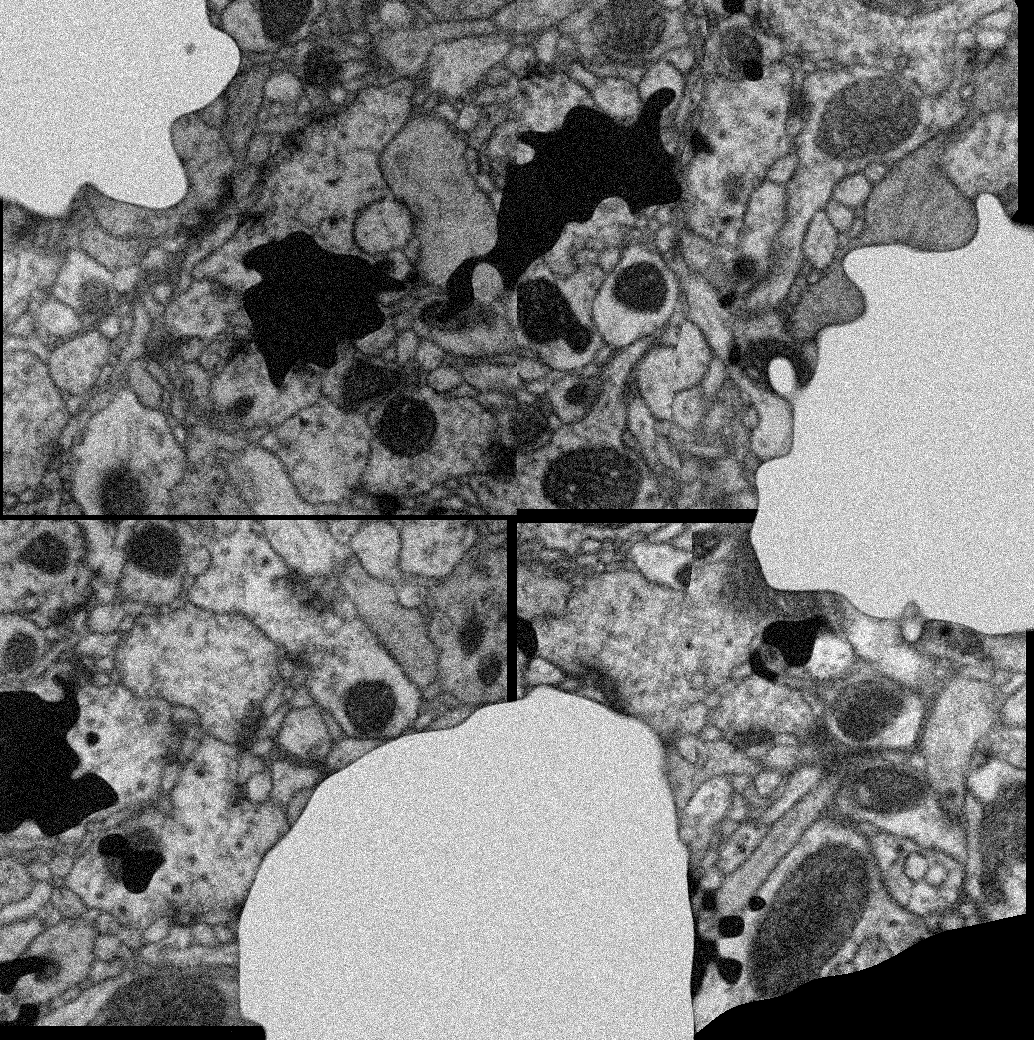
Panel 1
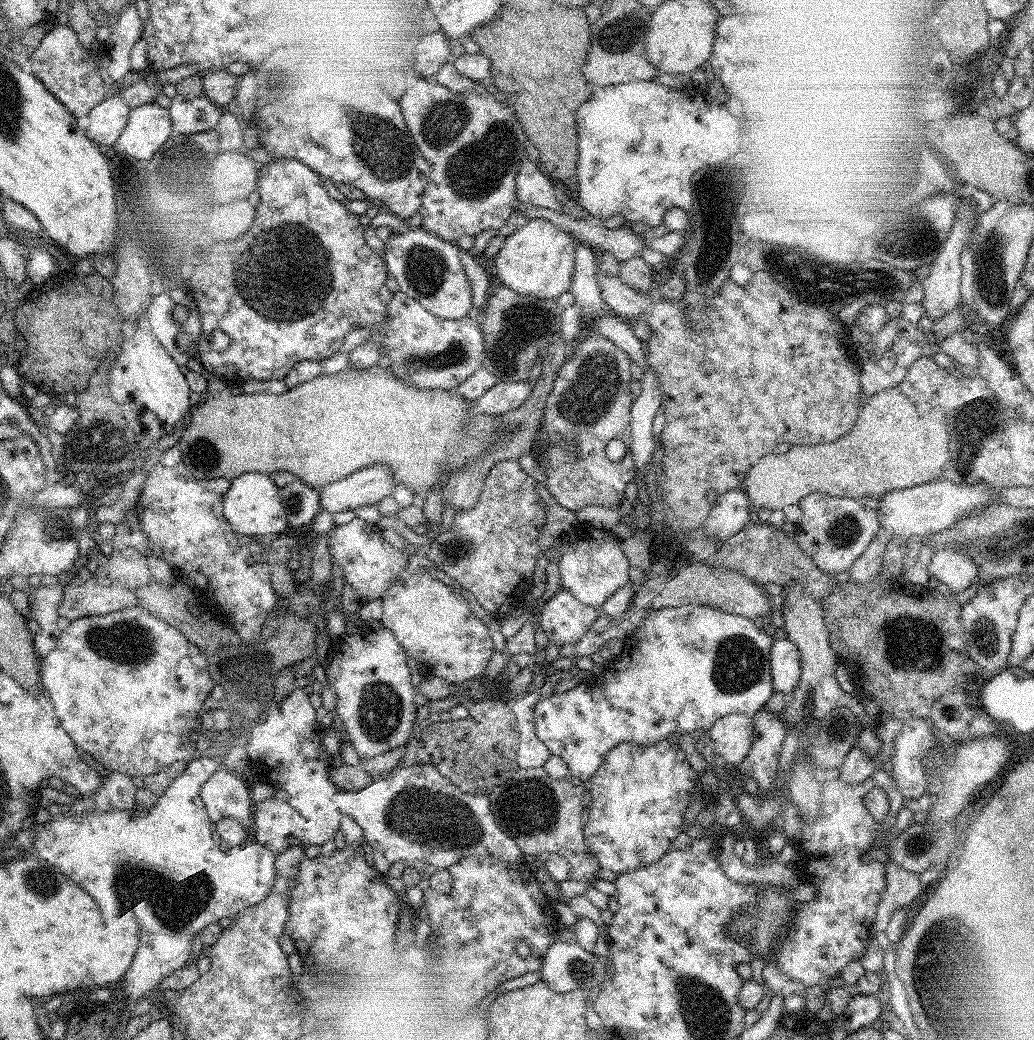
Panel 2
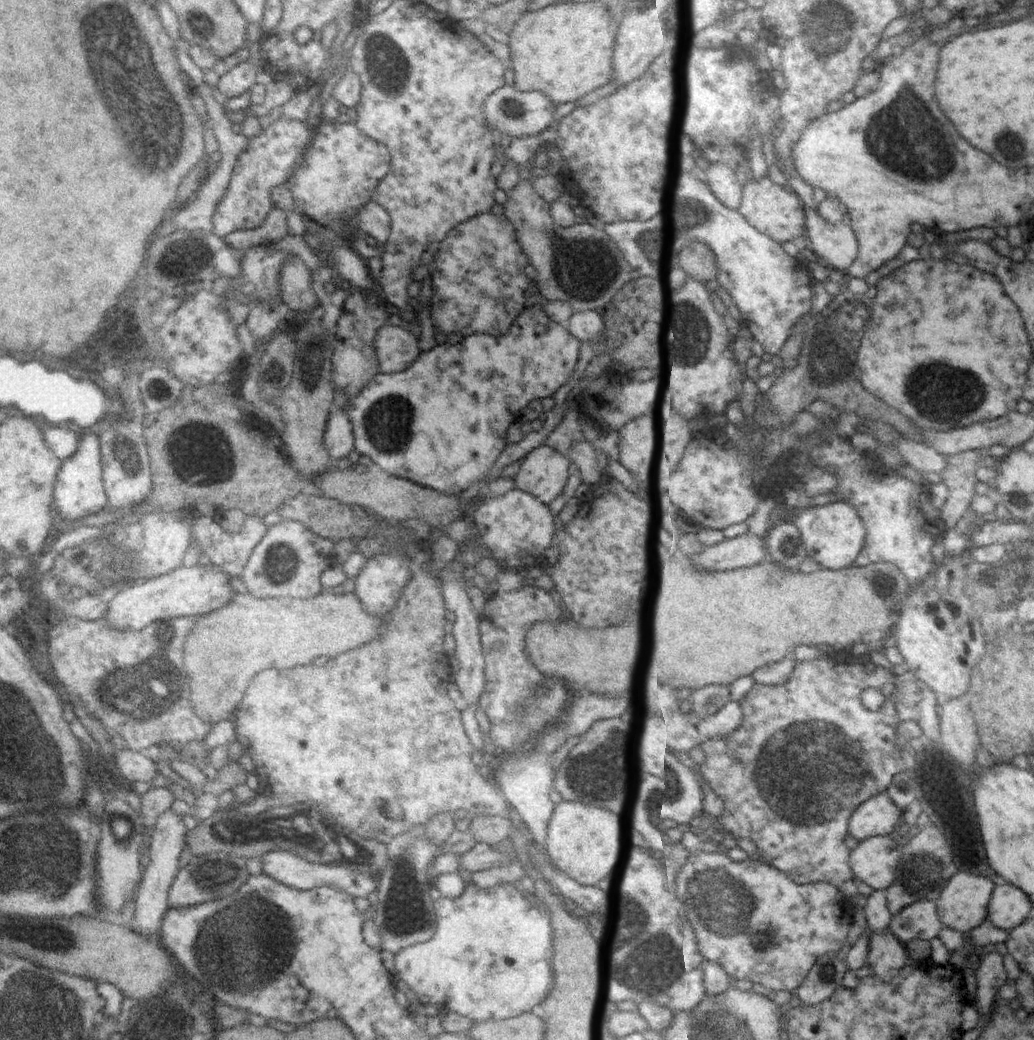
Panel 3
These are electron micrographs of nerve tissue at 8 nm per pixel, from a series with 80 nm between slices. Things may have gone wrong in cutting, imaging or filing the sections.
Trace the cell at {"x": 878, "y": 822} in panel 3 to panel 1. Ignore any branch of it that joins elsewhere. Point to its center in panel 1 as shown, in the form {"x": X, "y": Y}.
{"x": 619, "y": 98}

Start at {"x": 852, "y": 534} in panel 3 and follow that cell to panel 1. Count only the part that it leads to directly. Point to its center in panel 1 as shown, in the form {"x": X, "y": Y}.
{"x": 385, "y": 226}

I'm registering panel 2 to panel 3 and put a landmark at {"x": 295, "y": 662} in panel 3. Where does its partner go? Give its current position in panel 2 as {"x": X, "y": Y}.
{"x": 807, "y": 448}

